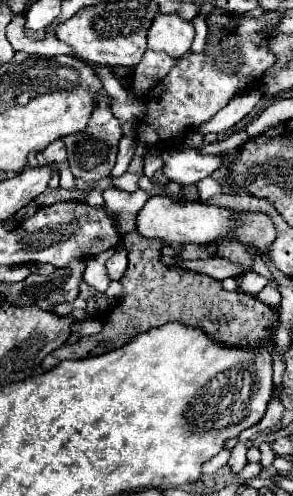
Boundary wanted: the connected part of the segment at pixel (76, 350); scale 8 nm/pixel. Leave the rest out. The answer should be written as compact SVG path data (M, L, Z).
M129 232L123 236L123 244L129 252L129 266L127 272L121 276L123 296L121 300L117 300L119 304L113 306L113 310L109 312L109 320L103 324L103 330L95 336L83 336L73 346L57 348L43 360L41 364L43 370L49 370L63 360L77 360L77 358L89 358L93 354L101 354L107 350L103 348L103 342L113 342L113 348L119 348L141 332L177 320L189 326L213 328L213 338L225 344L259 346L271 342L269 328L275 324L277 318L273 308L269 308L267 304L255 300L251 294L245 292L223 290L221 282L207 274L197 274L191 270L183 270L179 266L163 264L161 240L149 240L139 232Z

